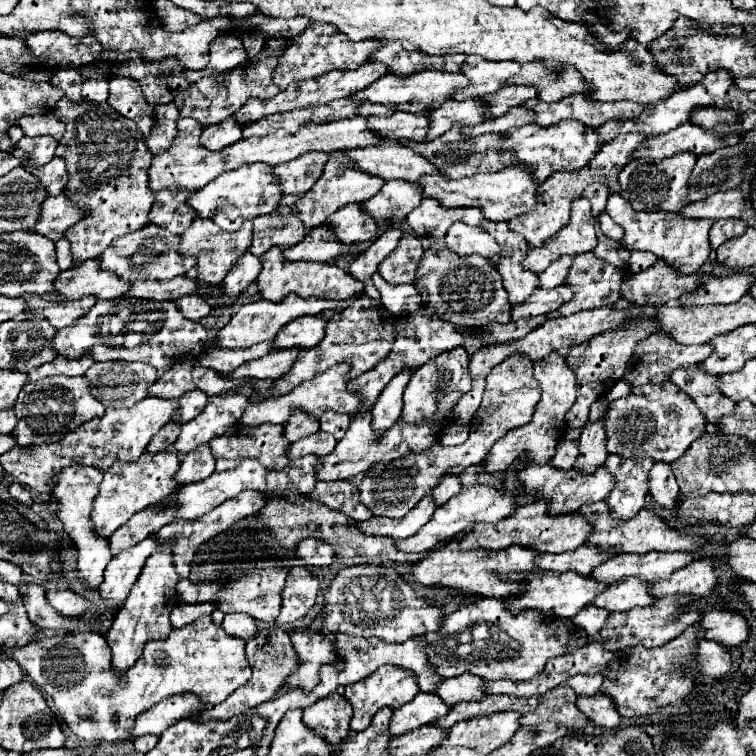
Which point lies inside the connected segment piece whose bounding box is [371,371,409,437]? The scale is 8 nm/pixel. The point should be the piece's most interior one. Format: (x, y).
(387, 410)

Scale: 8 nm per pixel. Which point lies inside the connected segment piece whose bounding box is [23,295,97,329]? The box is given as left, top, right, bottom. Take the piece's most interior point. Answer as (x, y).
(62, 314)

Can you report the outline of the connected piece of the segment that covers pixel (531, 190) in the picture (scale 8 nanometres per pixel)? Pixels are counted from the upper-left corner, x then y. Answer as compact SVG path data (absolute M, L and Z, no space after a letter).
M507 167L499 173L477 173L471 177L463 177L457 181L449 181L443 175L427 175L427 179L419 179L423 197L437 199L441 207L479 207L487 221L509 221L511 217L523 215L537 203L537 185L523 167Z

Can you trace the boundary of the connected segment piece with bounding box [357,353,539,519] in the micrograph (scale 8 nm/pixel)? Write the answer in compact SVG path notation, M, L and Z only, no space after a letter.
M519 353L507 357L503 363L493 367L487 377L481 407L471 419L469 439L457 447L445 447L441 443L435 443L435 447L429 447L427 451L409 453L391 463L379 463L379 467L371 467L371 471L367 471L363 481L357 485L361 503L369 511L373 511L373 515L383 515L391 519L403 517L423 499L423 495L429 495L439 485L439 479L443 479L443 475L461 475L467 467L481 463L499 437L503 437L511 429L529 423L537 403L539 387L533 379L531 359Z

